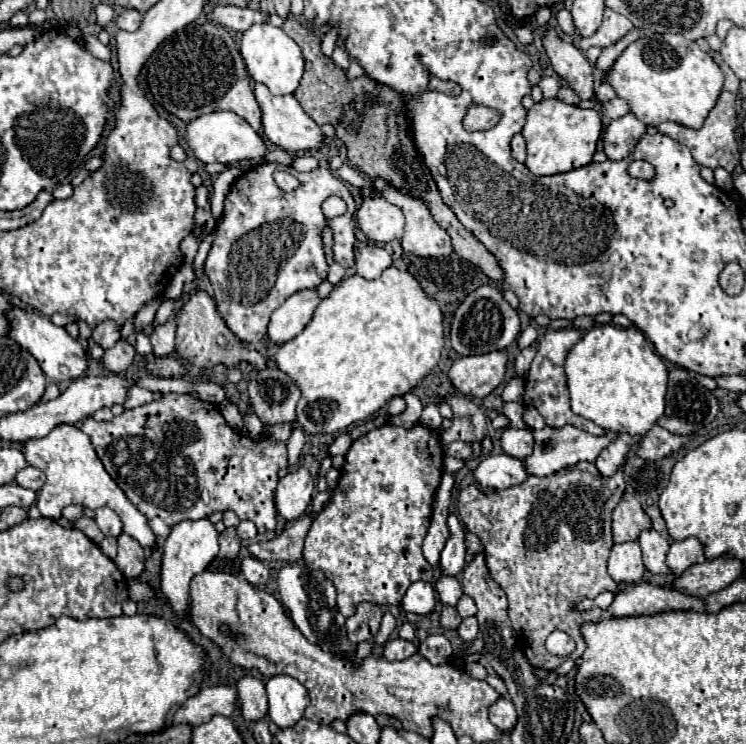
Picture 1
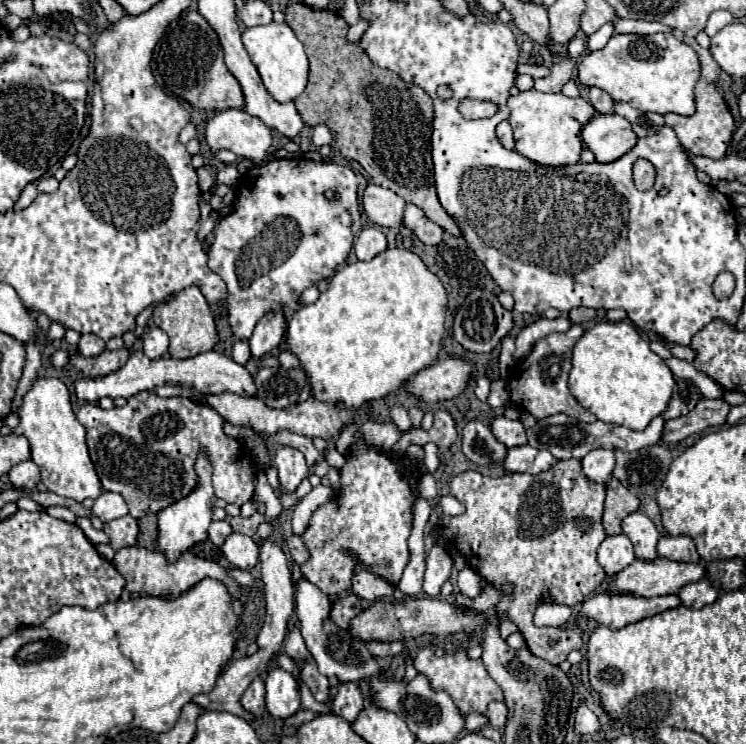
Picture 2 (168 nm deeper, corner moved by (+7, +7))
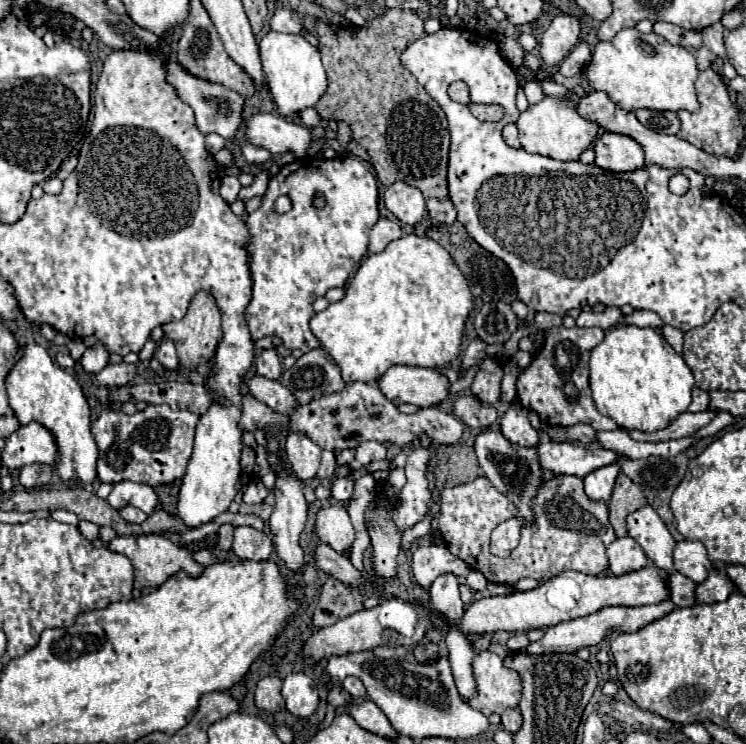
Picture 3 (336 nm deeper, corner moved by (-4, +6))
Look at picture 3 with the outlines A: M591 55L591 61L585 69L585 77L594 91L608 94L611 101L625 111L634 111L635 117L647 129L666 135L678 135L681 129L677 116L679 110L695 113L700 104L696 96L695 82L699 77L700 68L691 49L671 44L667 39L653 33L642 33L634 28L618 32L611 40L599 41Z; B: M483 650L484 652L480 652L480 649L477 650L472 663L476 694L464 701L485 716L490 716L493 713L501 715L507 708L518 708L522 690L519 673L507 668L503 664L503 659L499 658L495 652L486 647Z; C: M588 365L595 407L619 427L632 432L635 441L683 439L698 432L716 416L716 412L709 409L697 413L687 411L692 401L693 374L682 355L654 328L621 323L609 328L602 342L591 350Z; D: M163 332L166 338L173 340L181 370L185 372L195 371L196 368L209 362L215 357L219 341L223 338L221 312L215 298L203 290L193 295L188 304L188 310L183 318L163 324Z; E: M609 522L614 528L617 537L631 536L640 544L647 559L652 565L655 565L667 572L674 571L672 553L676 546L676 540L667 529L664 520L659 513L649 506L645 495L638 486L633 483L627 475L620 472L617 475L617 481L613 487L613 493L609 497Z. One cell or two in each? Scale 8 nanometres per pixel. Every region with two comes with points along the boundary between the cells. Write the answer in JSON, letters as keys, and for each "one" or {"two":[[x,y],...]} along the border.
{"A":{"two":[[633,110],[647,108],[675,112]]},"B":"one","C":{"two":[[686,411],[677,415],[665,427],[660,427],[655,431],[634,430],[632,432]]},"D":"one","E":{"two":[[647,504],[635,509],[625,518],[628,535]]}}

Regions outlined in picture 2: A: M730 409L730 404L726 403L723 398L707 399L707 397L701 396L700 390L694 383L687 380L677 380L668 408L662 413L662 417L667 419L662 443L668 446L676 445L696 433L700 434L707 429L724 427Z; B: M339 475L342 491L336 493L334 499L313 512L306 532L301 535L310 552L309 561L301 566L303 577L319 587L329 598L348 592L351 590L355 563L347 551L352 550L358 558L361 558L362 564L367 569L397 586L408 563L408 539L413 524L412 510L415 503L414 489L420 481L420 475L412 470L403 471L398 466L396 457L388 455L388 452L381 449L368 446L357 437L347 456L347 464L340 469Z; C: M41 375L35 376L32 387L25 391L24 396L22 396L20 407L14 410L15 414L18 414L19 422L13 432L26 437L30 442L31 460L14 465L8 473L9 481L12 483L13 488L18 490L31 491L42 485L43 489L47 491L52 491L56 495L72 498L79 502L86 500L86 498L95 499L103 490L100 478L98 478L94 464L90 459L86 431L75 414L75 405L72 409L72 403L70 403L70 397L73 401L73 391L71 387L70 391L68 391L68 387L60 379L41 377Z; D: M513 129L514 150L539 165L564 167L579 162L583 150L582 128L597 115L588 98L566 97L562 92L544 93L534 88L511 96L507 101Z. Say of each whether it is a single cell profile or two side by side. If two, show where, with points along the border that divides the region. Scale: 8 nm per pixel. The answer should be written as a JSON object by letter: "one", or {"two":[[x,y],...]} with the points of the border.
{"A":{"two":[[700,395],[695,405],[685,414],[667,420]]},"B":"one","C":{"two":[[30,460],[39,471],[41,484]]},"D":"one"}

